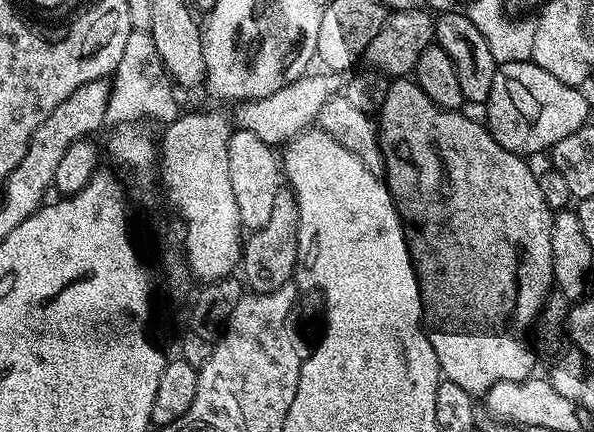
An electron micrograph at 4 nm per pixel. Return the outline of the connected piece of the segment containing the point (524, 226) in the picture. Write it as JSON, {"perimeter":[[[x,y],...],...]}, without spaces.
{"perimeter":[[[395,79],[389,87],[389,95],[385,95],[385,103],[377,115],[379,127],[379,145],[383,149],[383,168],[387,188],[391,190],[391,198],[395,201],[395,209],[403,221],[403,233],[407,237],[407,246],[411,252],[411,261],[415,264],[415,274],[419,276],[419,290],[423,296],[423,315],[429,343],[433,343],[433,351],[437,351],[437,363],[440,374],[446,380],[457,383],[457,387],[465,387],[472,395],[485,395],[497,383],[502,381],[524,381],[532,376],[537,360],[533,352],[529,334],[533,322],[539,315],[543,300],[553,289],[553,235],[551,234],[551,218],[553,209],[547,206],[547,197],[535,178],[535,173],[526,165],[524,158],[517,153],[505,151],[497,139],[493,139],[482,120],[474,121],[466,117],[466,112],[453,109],[442,109],[421,91],[414,79]]]}

